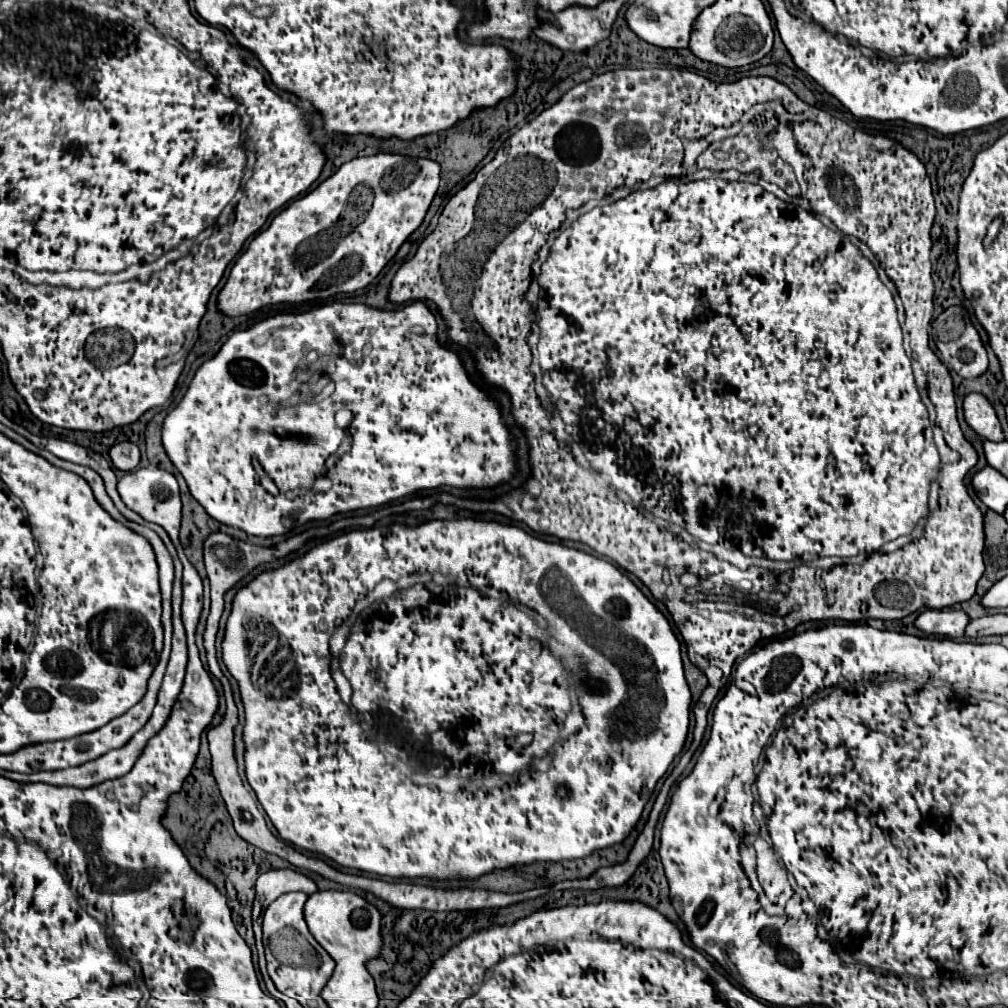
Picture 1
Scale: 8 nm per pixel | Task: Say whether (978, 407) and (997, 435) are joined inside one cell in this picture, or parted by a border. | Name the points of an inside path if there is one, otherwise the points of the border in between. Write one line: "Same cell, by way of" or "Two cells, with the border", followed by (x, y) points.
Same cell, by way of (980, 427)

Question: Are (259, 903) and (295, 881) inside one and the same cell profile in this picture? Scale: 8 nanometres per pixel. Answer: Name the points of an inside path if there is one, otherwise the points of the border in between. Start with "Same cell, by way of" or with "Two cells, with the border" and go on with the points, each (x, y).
Same cell, by way of (269, 898)

